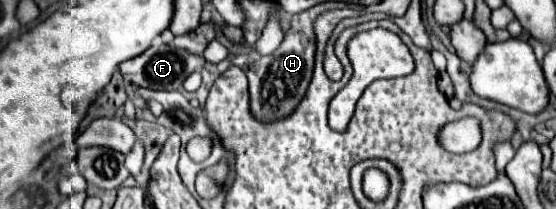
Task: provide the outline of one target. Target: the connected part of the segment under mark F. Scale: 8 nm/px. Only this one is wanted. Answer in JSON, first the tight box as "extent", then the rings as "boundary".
{"extent":[121,41,205,89],"boundary":[[[155,41],[147,51],[143,51],[139,57],[133,57],[129,61],[121,63],[121,73],[125,77],[125,83],[131,81],[139,87],[149,87],[149,89],[181,89],[183,81],[189,77],[193,71],[201,71],[205,65],[205,57],[201,55],[191,55],[189,51],[179,51],[177,47],[169,47],[161,41]]]}

